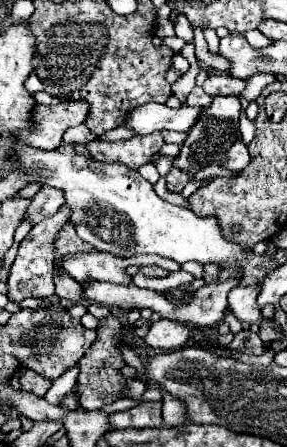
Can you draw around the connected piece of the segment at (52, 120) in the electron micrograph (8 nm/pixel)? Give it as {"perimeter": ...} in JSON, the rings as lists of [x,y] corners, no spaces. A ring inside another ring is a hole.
{"perimeter":[[[59,102],[59,104],[53,104],[53,106],[37,104],[35,114],[33,114],[33,120],[37,122],[35,130],[27,130],[27,134],[23,134],[23,142],[31,142],[31,146],[45,148],[45,150],[55,150],[61,144],[65,130],[71,128],[71,126],[83,124],[87,120],[87,114],[89,114],[87,102]]]}

